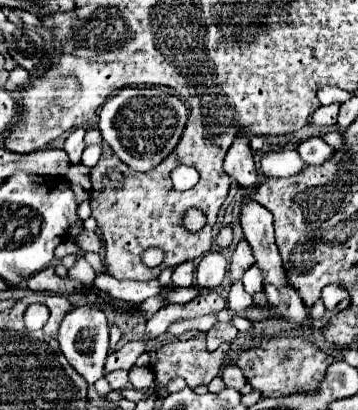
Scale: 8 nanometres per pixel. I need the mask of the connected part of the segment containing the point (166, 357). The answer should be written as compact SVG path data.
M197 333L195 339L189 341L175 341L171 345L163 345L157 355L155 355L155 379L159 383L159 387L165 387L171 379L175 377L183 377L187 381L187 385L191 389L199 387L199 385L209 385L213 377L217 377L225 365L225 359L229 355L229 343L219 345L215 351L207 351L205 347L205 333Z

